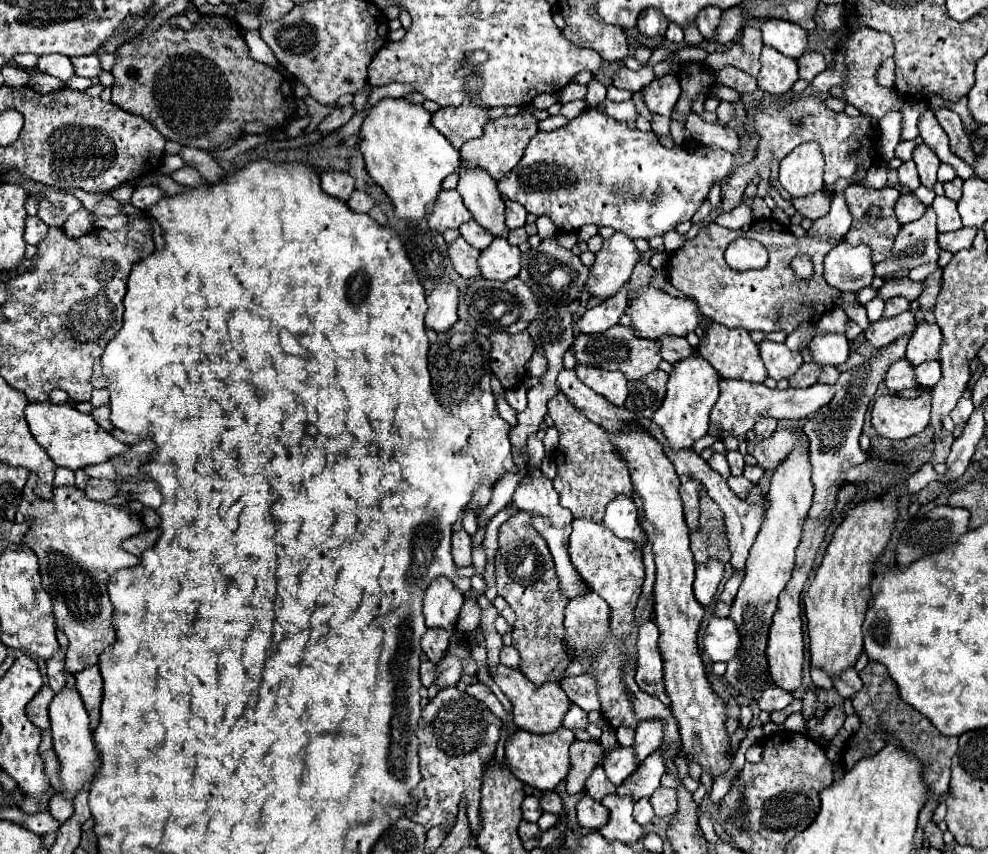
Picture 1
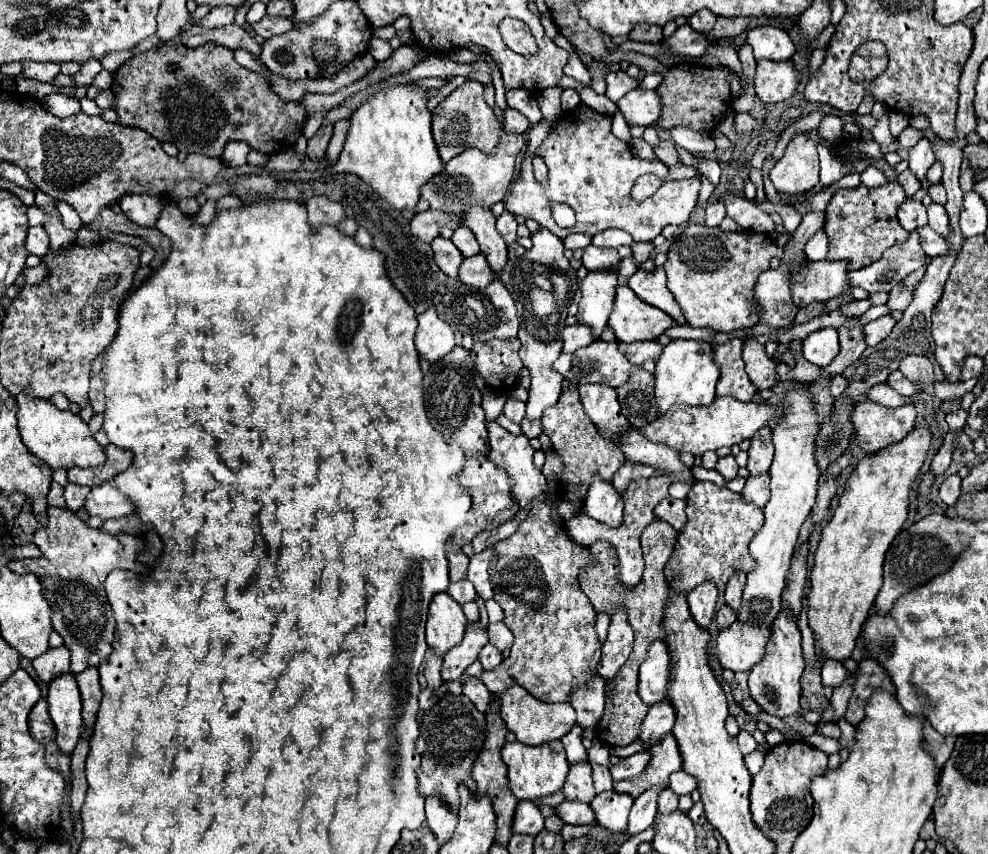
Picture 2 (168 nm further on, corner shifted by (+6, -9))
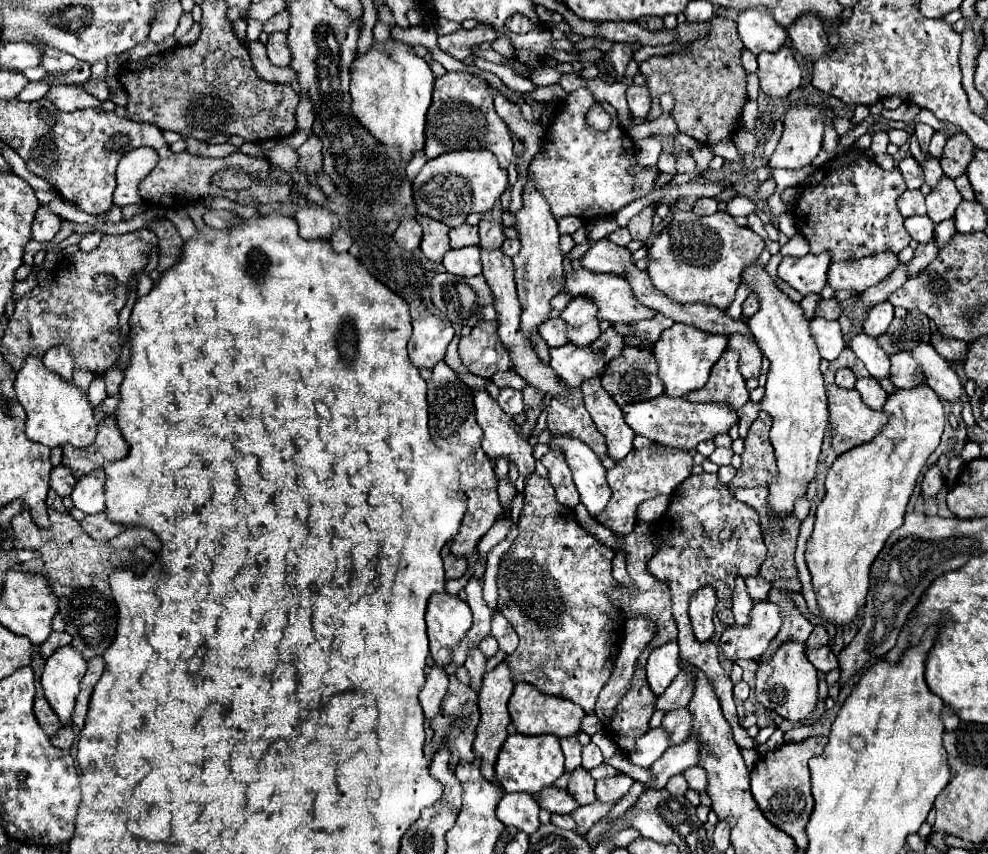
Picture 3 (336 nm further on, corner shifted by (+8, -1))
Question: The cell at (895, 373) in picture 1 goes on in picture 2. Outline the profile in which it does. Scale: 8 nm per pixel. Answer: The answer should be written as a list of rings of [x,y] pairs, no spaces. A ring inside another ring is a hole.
[[[875,384],[867,392],[867,396],[869,396],[871,402],[877,402],[877,404],[881,404],[885,408],[897,408],[897,406],[903,406],[903,404],[909,402],[905,396],[897,394],[893,388],[889,388],[889,384]]]

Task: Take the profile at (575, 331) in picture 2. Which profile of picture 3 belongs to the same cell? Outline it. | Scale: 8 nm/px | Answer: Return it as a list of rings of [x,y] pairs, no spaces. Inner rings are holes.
[[[561,318],[547,320],[545,324],[541,324],[539,334],[541,334],[541,338],[543,338],[551,348],[553,348],[553,346],[563,346],[563,344],[569,342],[569,338],[567,338],[567,324],[565,324],[565,320],[561,320]]]

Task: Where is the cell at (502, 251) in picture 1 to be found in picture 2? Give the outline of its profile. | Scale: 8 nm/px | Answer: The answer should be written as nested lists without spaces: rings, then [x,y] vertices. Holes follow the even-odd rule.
[[[483,254],[465,258],[459,268],[459,280],[473,288],[485,288],[489,282],[493,282],[493,272],[485,260]]]

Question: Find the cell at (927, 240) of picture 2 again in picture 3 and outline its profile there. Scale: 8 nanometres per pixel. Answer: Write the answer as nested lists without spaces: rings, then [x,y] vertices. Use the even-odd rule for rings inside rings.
[[[911,216],[911,218],[907,218],[905,220],[905,228],[913,236],[913,240],[917,240],[921,244],[927,244],[927,242],[933,240],[935,224],[927,216]]]

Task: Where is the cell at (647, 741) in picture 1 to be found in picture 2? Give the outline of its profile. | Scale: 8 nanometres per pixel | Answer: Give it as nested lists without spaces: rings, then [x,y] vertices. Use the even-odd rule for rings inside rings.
[[[667,698],[661,704],[655,704],[649,708],[649,714],[641,724],[639,738],[651,746],[657,740],[661,740],[665,734],[669,734],[673,730],[673,724],[675,724],[675,708],[669,704],[669,698]]]

